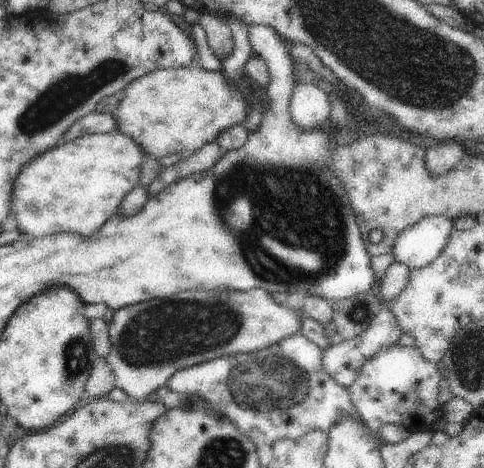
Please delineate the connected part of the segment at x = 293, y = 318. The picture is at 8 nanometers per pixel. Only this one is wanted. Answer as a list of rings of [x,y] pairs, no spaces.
[[[250,289],[245,293],[238,291],[208,291],[208,292],[184,292],[184,300],[182,300],[182,294],[174,294],[170,300],[154,299],[144,301],[134,306],[127,306],[116,311],[112,316],[112,320],[109,325],[109,337],[112,343],[110,352],[106,358],[107,363],[113,368],[116,377],[116,387],[122,388],[124,392],[134,400],[144,400],[150,398],[161,387],[164,387],[166,381],[169,381],[172,376],[181,370],[210,362],[211,360],[228,356],[231,354],[251,353],[261,351],[276,344],[279,340],[289,337],[294,333],[299,332],[300,317],[303,315],[302,309],[300,311],[292,311],[285,305],[278,305],[272,300],[271,294],[263,291],[262,289]]]

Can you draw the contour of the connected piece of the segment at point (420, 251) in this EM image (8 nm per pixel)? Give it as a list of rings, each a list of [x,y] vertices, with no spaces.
[[[430,215],[402,231],[395,239],[391,248],[391,254],[396,262],[405,264],[408,268],[417,269],[430,264],[439,256],[447,243],[450,231],[454,229],[452,219],[444,215]]]

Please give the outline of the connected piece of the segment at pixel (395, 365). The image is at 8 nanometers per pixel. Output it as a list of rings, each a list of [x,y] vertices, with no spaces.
[[[394,344],[384,347],[365,361],[359,377],[347,387],[347,392],[359,416],[372,429],[394,422],[411,432],[431,430],[436,420],[444,418],[442,405],[437,402],[441,391],[438,382],[442,377],[441,367],[424,360],[419,349]]]

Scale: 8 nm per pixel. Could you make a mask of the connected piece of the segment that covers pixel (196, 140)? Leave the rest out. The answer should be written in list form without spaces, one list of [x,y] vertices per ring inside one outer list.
[[[198,65],[188,69],[162,69],[131,80],[124,89],[118,108],[113,112],[116,120],[115,130],[129,134],[141,144],[147,156],[158,161],[172,153],[183,153],[189,157],[195,150],[216,140],[224,129],[242,124],[247,117],[247,99],[239,94],[239,88],[232,89],[231,85],[227,84],[221,70],[214,73],[205,72]]]

